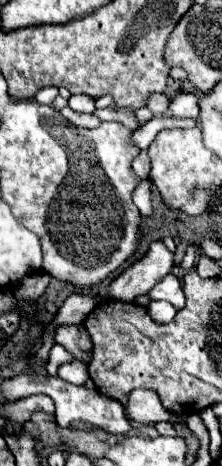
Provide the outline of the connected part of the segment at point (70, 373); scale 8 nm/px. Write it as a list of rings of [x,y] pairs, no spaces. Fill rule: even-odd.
[[[69,362],[69,364],[63,364],[59,366],[59,372],[57,372],[63,380],[71,382],[71,384],[85,384],[89,374],[87,374],[87,368],[85,368],[85,362]]]

